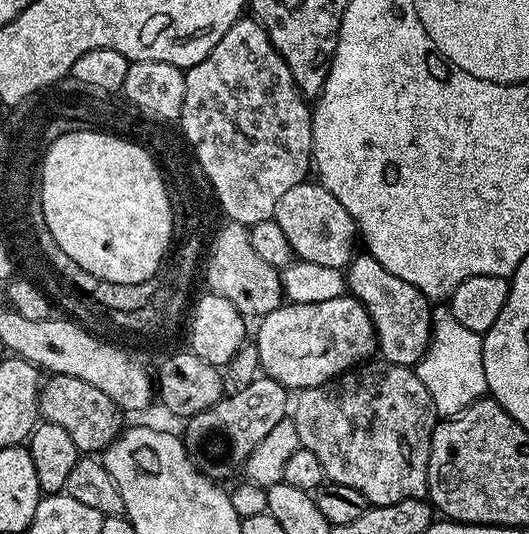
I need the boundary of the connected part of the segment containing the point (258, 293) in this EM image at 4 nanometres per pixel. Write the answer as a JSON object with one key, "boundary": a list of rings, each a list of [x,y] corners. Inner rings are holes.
{"boundary":[[[235,222],[225,223],[225,228],[212,240],[212,253],[208,256],[208,284],[215,295],[226,298],[245,317],[263,318],[285,303],[280,272],[254,250],[248,228]]]}

